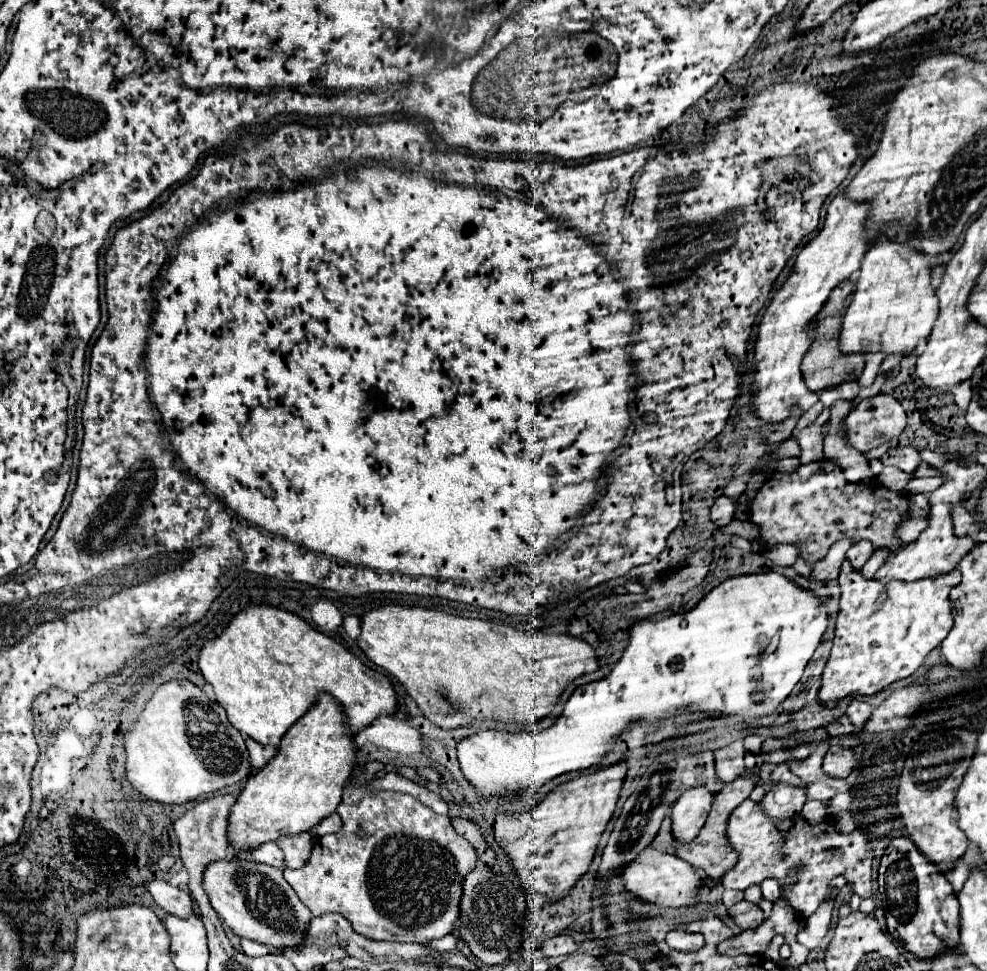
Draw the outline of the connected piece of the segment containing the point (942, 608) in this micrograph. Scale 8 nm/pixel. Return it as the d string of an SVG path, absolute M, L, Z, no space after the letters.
M845 560L839 572L841 602L835 638L823 670L819 700L827 706L835 706L839 698L853 694L869 696L895 680L911 676L953 628L949 590L957 580L961 580L959 568L915 582L867 580L861 570L855 570L851 562Z

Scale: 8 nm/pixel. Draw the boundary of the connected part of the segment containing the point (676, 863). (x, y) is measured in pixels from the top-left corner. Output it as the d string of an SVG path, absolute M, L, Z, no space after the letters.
M651 846L641 850L641 854L633 862L629 862L629 866L623 866L621 878L623 878L625 888L631 894L635 894L639 900L655 902L655 904L669 906L669 908L693 906L695 904L695 894L701 886L701 874L691 864L677 858L675 854L659 852Z

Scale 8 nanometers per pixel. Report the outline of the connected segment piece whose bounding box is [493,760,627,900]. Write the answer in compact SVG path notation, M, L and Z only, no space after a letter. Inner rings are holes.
M619 760L555 786L531 812L497 814L495 840L511 856L515 872L531 892L545 894L547 900L561 898L587 872L601 832L613 816L625 774L627 762Z

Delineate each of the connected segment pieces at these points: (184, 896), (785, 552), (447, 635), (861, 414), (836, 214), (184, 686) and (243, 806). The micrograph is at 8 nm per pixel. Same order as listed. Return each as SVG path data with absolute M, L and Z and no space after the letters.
M153 878L153 880L145 882L145 888L153 896L153 900L163 910L167 910L169 914L189 916L193 912L193 908L191 908L191 896L185 890L181 890L177 886L171 886L169 882L159 880L159 878Z
M777 544L767 550L767 558L771 558L775 564L781 564L781 566L795 564L797 556L799 556L799 552L797 552L795 544Z
M395 604L373 608L363 616L357 646L373 664L381 666L401 684L405 684L409 696L417 702L425 718L445 730L467 726L475 720L535 724L551 712L551 706L573 678L597 670L593 648L585 640L569 634L519 632L509 624L495 624L477 618L453 616L441 610L407 608Z
M877 394L873 398L861 400L843 420L845 440L847 440L849 446L853 446L859 452L867 452L871 448L877 448L885 442L895 440L903 432L905 424L907 424L907 416L905 416L905 410L901 406L901 402L895 400L889 394Z
M837 194L829 204L827 218L819 234L809 240L799 252L793 272L783 288L769 302L767 312L759 326L759 336L755 344L755 378L751 384L753 392L753 410L765 422L781 422L789 418L789 410L793 404L799 404L807 410L817 398L803 398L809 394L803 376L801 376L801 360L815 340L815 316L825 306L831 290L851 278L853 272L861 268L867 242L867 218L869 218L869 202L849 202L847 194Z
M169 680L157 686L135 726L123 734L127 780L149 800L183 804L231 786L249 774L245 738L233 728L223 706L209 700L193 682Z
M321 692L315 704L281 738L277 756L249 778L239 794L227 830L235 854L263 842L275 842L279 836L307 832L321 818L333 814L355 768L355 754L357 748L353 736L349 736L349 726L345 726L343 706L331 694Z

